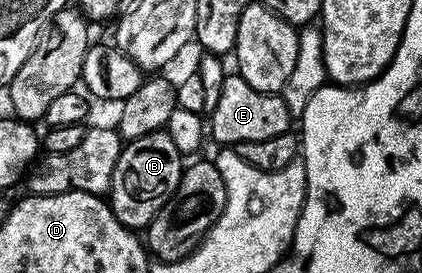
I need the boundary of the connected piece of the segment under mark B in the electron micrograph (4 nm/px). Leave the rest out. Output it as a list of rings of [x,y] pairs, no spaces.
[[[166,131],[142,135],[138,139],[127,142],[118,155],[118,163],[114,167],[112,188],[106,197],[112,207],[112,214],[133,231],[147,230],[149,223],[162,211],[162,207],[174,195],[180,186],[180,177],[186,168],[178,147],[174,147],[174,139]]]

